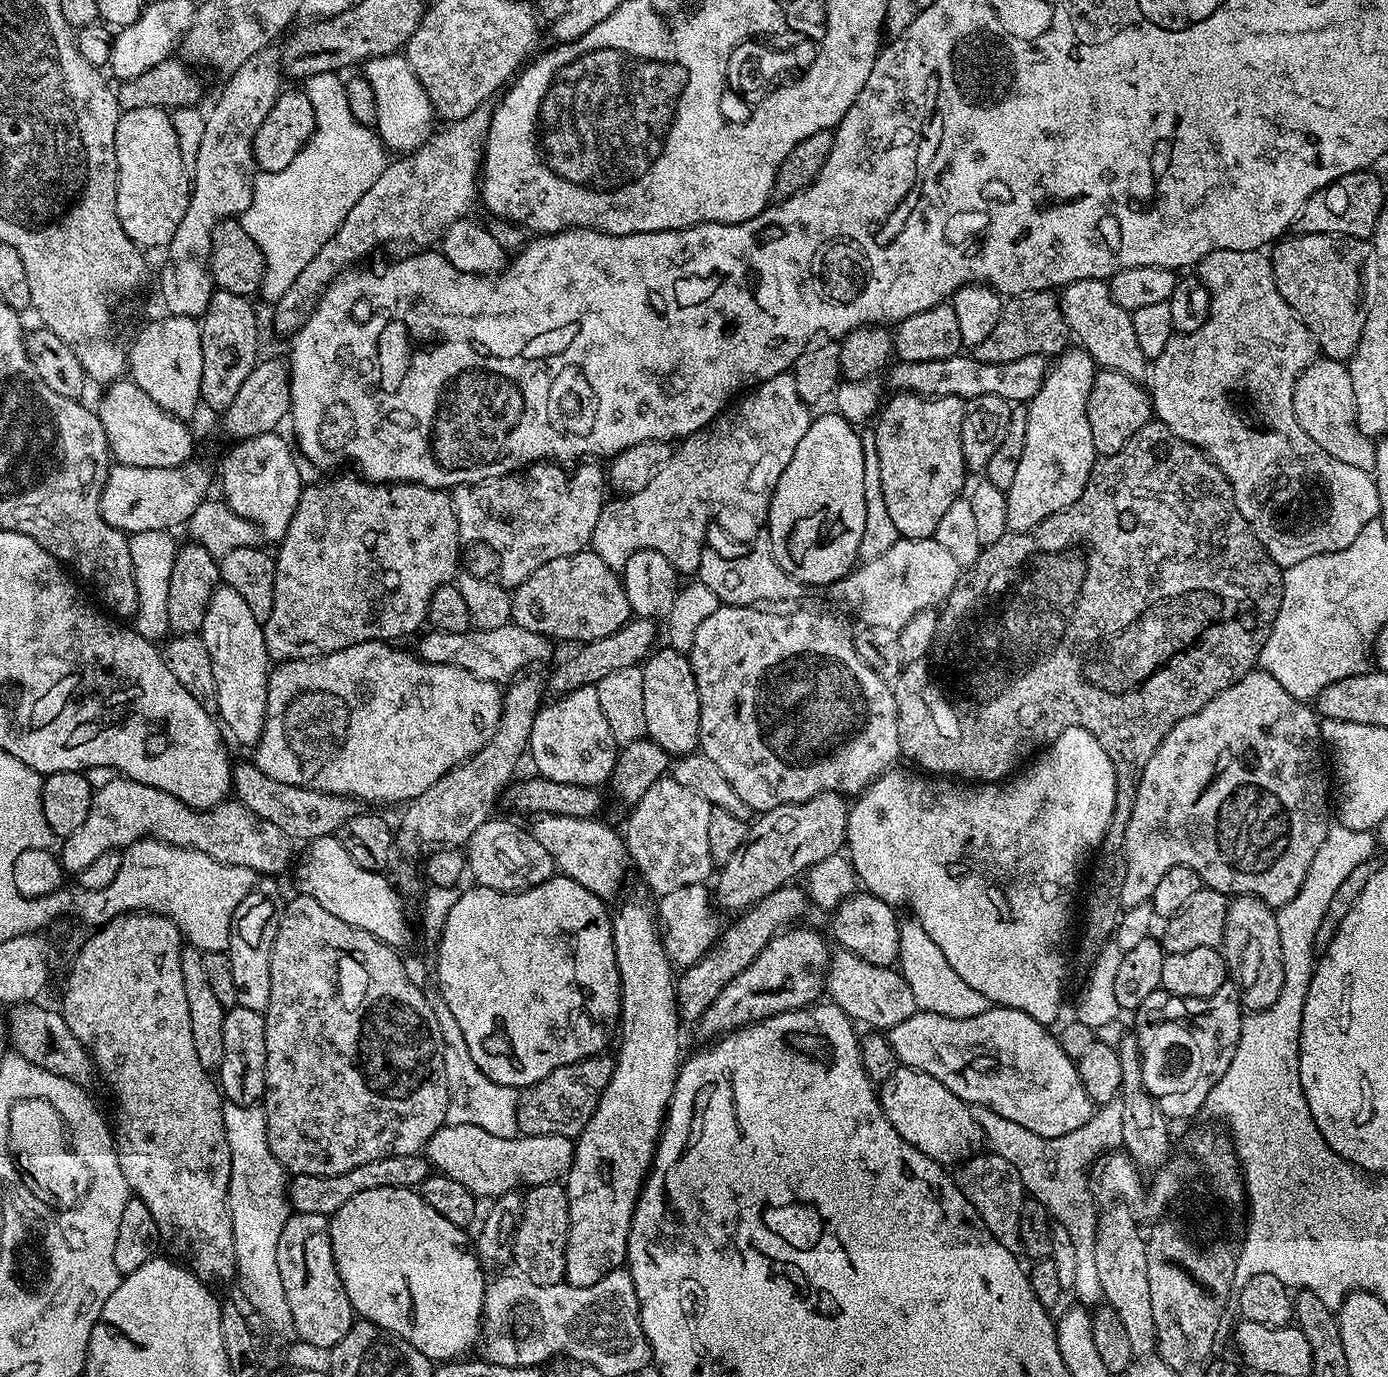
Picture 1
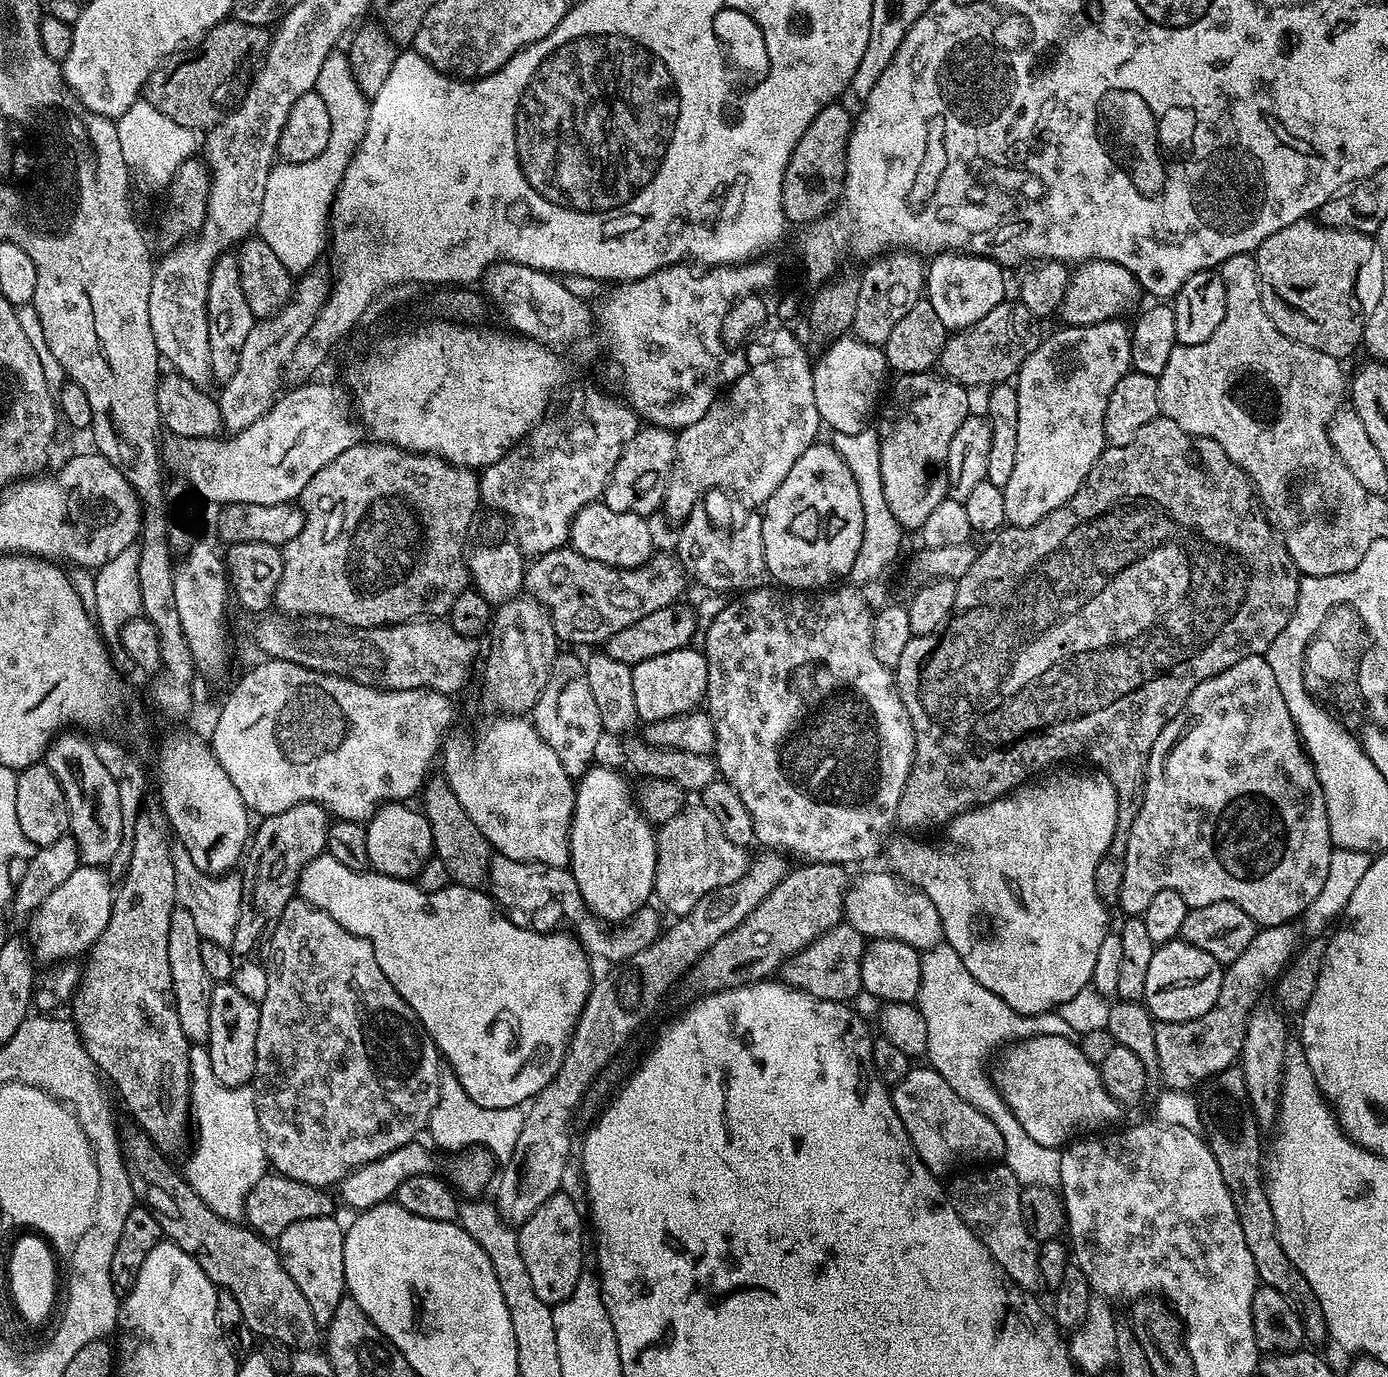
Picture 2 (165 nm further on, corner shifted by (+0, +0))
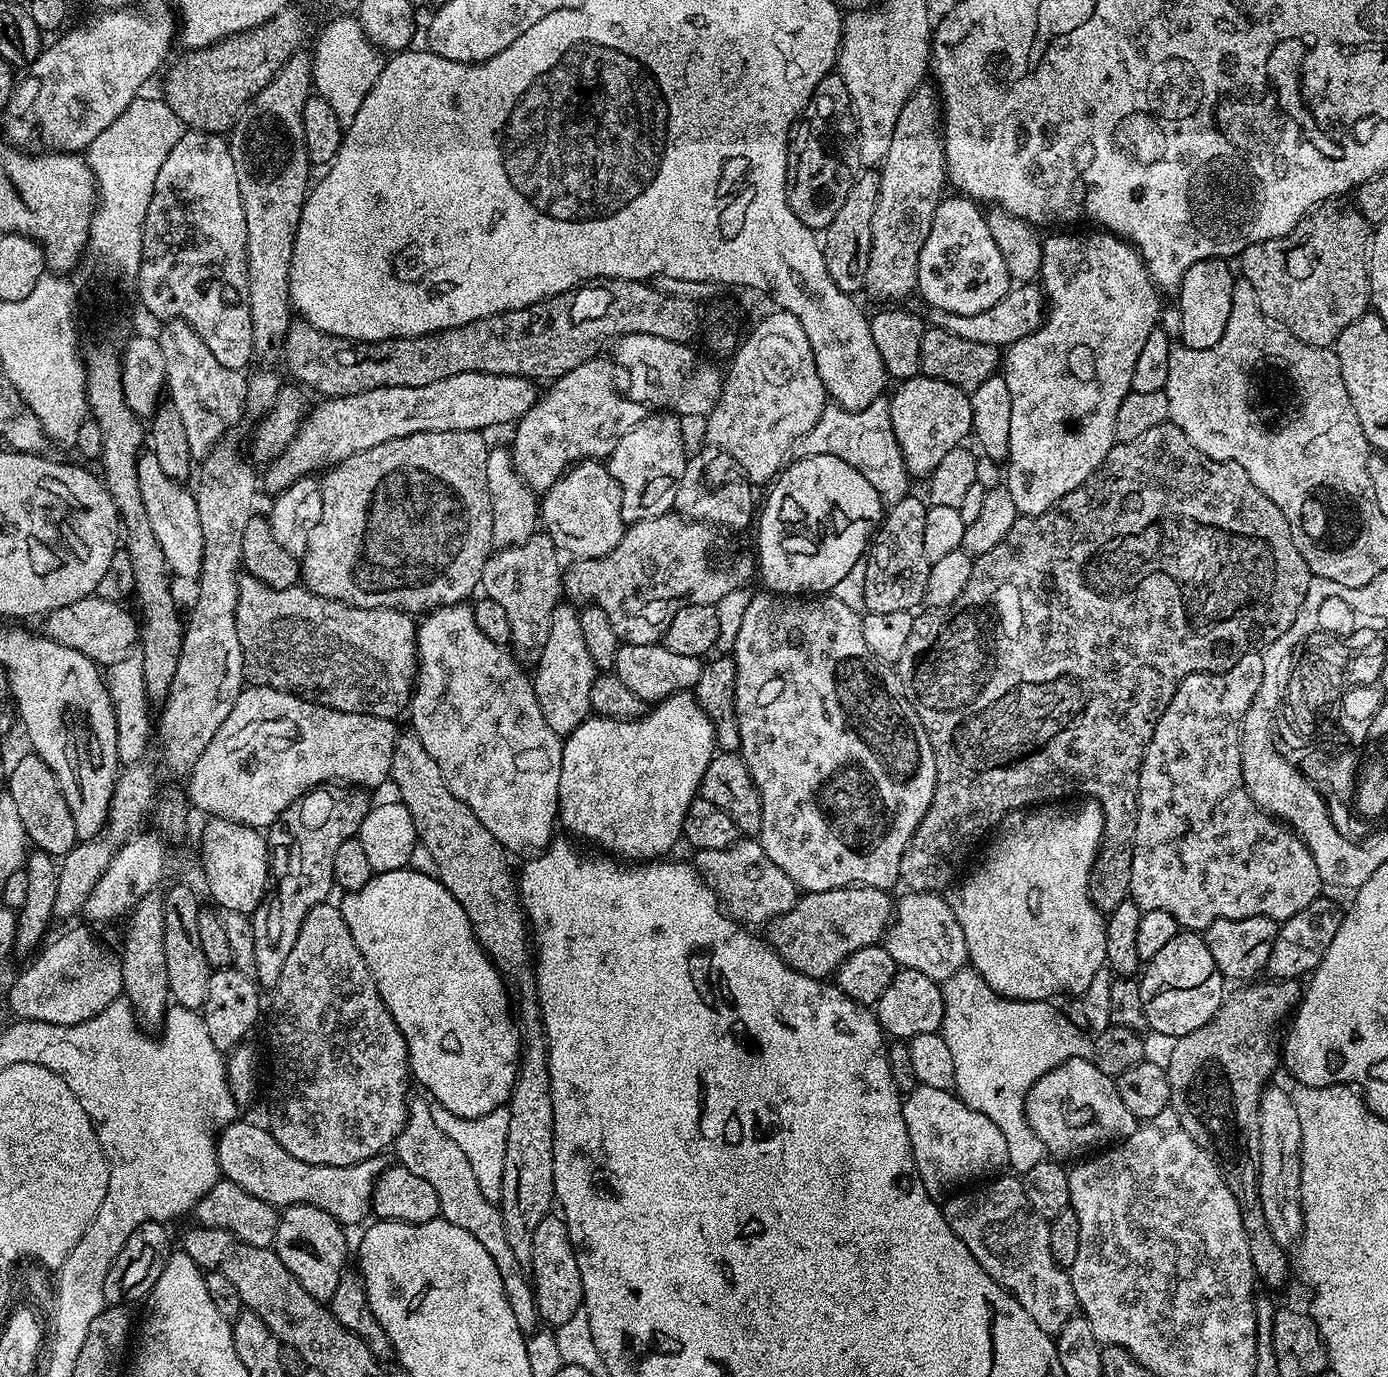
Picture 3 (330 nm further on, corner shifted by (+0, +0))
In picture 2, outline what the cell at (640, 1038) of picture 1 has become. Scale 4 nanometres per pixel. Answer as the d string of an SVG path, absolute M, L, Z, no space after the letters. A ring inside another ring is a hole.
M593 766L583 776L579 777L578 783L575 785L576 801L572 810L572 821L568 827L568 868L574 878L574 882L578 882L578 890L582 894L588 909L598 919L609 922L623 922L630 919L638 909L645 907L653 899L656 887L656 828L640 813L640 807L637 806L634 799L633 785L631 783L628 785L627 778L629 779L629 777L623 771L620 772L615 772L612 768Z

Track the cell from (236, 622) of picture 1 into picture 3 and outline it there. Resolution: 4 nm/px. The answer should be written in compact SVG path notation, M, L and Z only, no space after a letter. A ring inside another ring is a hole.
M141 451L138 458L138 490L142 490L142 502L150 517L154 538L158 538L158 546L162 546L169 573L173 577L195 581L202 566L202 522L198 522L195 495L184 487L181 481L166 475L152 451Z

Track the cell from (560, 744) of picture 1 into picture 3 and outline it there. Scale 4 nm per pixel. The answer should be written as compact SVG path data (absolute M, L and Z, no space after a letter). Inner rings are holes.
M561 602L552 612L550 634L546 637L546 646L540 651L540 658L535 661L534 668L536 676L534 672L531 681L534 694L538 698L538 706L542 706L542 718L546 718L546 726L550 726L550 730L554 730L554 734L562 738L569 736L592 712L590 686L598 675L596 663L590 658L590 650L586 650L586 641L582 639L580 613L571 603Z

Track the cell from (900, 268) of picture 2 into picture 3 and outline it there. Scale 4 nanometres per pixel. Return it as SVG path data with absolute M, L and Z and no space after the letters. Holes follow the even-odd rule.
M931 83L919 84L910 94L910 98L906 98L906 106L902 107L895 123L889 152L885 154L878 171L878 202L874 206L874 218L870 222L870 262L866 262L863 291L869 292L876 300L884 300L880 302L900 302L903 301L900 300L903 296L917 291L918 254L922 250L922 242L926 242L926 234L930 234L934 210L945 195L944 184L946 188L942 105L940 93Z

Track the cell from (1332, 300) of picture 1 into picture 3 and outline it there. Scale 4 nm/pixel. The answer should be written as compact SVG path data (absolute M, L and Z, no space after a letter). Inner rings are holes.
M1348 198L1327 200L1316 205L1301 218L1290 234L1266 242L1252 244L1241 252L1238 263L1243 279L1254 286L1264 315L1291 336L1298 337L1311 348L1332 348L1338 334L1370 308L1368 291L1368 258L1370 255L1370 225Z

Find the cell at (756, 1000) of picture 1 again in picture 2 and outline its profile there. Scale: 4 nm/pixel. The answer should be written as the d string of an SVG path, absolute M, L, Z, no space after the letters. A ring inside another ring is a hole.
M841 922L792 956L781 968L781 979L791 988L802 990L814 998L852 1002L862 992L861 960L865 947L866 938L848 923Z

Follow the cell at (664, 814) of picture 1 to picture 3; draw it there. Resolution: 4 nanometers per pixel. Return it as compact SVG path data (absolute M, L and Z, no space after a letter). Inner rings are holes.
M740 838L728 848L703 850L699 856L698 868L704 881L715 890L724 911L733 920L745 926L764 926L796 905L798 889L795 882L788 877L786 870L778 870L778 866L770 862L759 839Z

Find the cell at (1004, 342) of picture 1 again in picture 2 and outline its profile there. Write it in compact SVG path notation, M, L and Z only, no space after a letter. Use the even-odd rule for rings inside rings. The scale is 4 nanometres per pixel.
M1005 302L994 306L994 310L990 310L990 314L986 314L986 318L978 318L978 322L974 322L974 326L953 331L949 335L947 342L942 346L939 371L948 379L953 380L955 384L962 384L969 390L984 387L987 389L991 385L1011 381L1019 372L1022 362L1026 362L1026 358L1030 358L1030 354L1034 354L1034 350L1038 350L1042 339L1040 324L1041 321L1038 317L1030 310L1026 310L1026 306L1019 302L1013 302L1013 304Z

